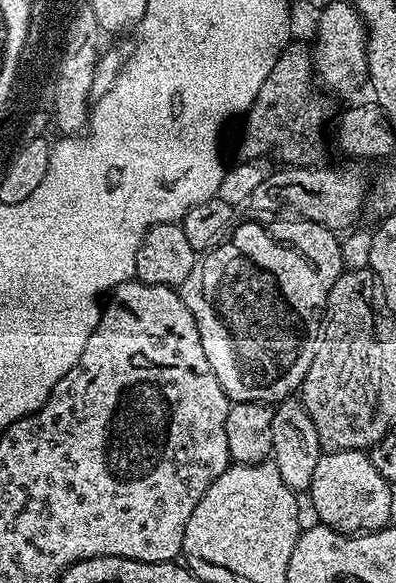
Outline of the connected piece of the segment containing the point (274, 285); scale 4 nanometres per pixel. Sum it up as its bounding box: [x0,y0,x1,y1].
[181,220,345,404]

